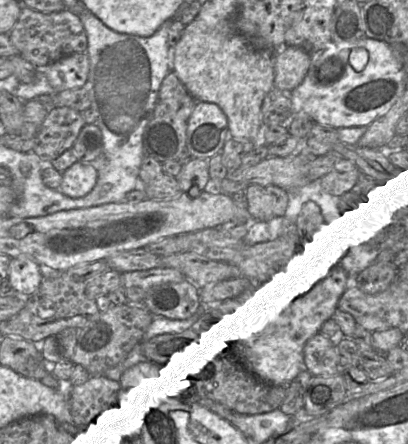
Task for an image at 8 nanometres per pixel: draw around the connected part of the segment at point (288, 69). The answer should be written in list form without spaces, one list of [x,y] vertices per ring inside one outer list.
[[[284,46],[274,56],[274,87],[292,92],[305,78],[311,63],[311,55],[305,50]]]

